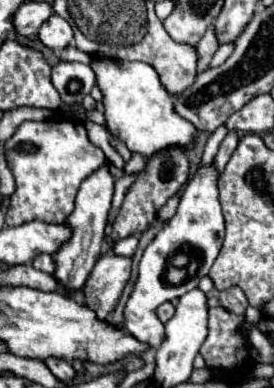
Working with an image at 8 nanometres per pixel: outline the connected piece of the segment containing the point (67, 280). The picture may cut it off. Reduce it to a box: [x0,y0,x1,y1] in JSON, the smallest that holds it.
[52,164,114,292]

